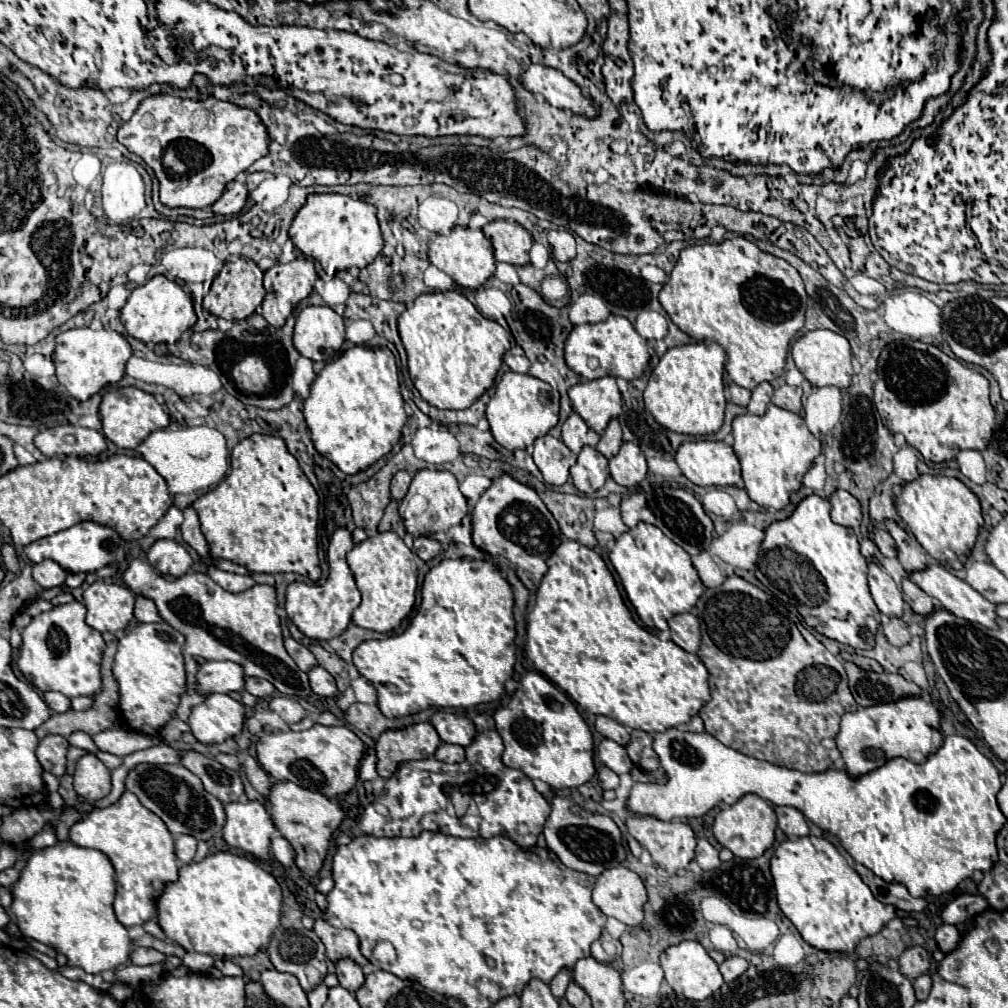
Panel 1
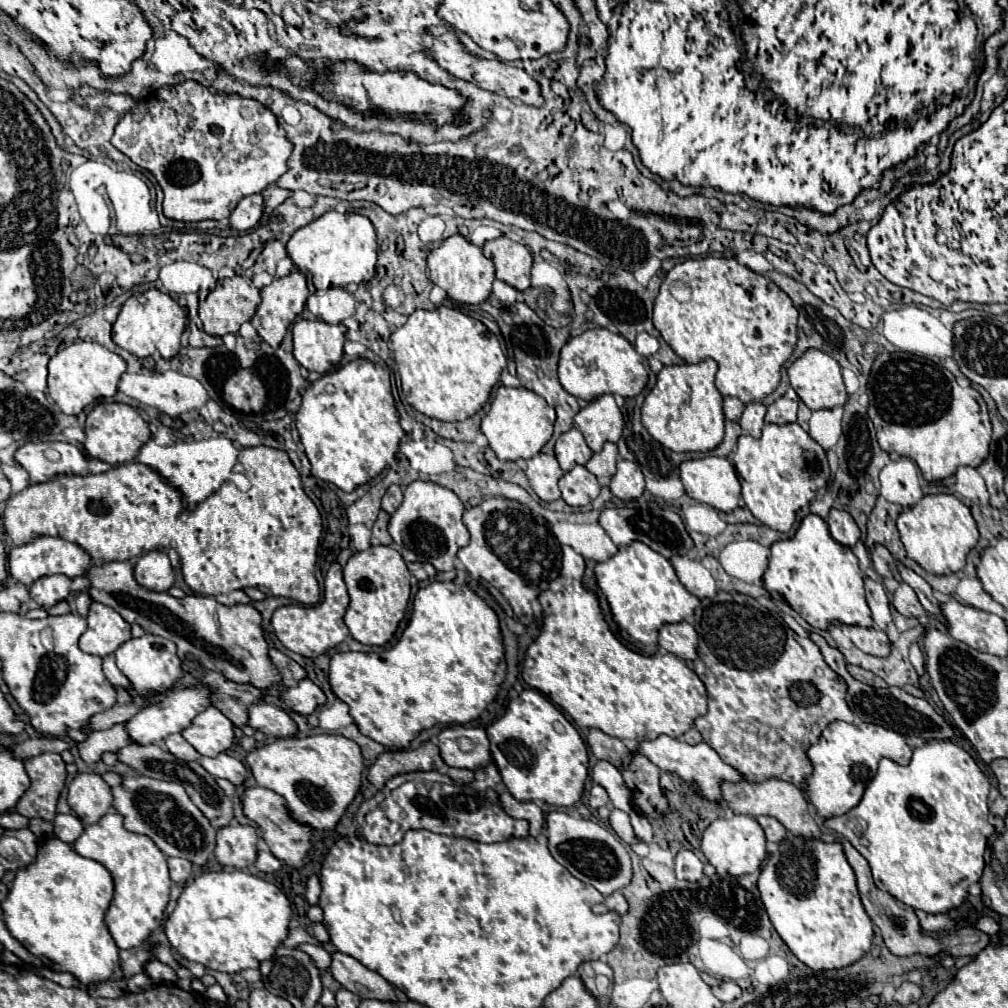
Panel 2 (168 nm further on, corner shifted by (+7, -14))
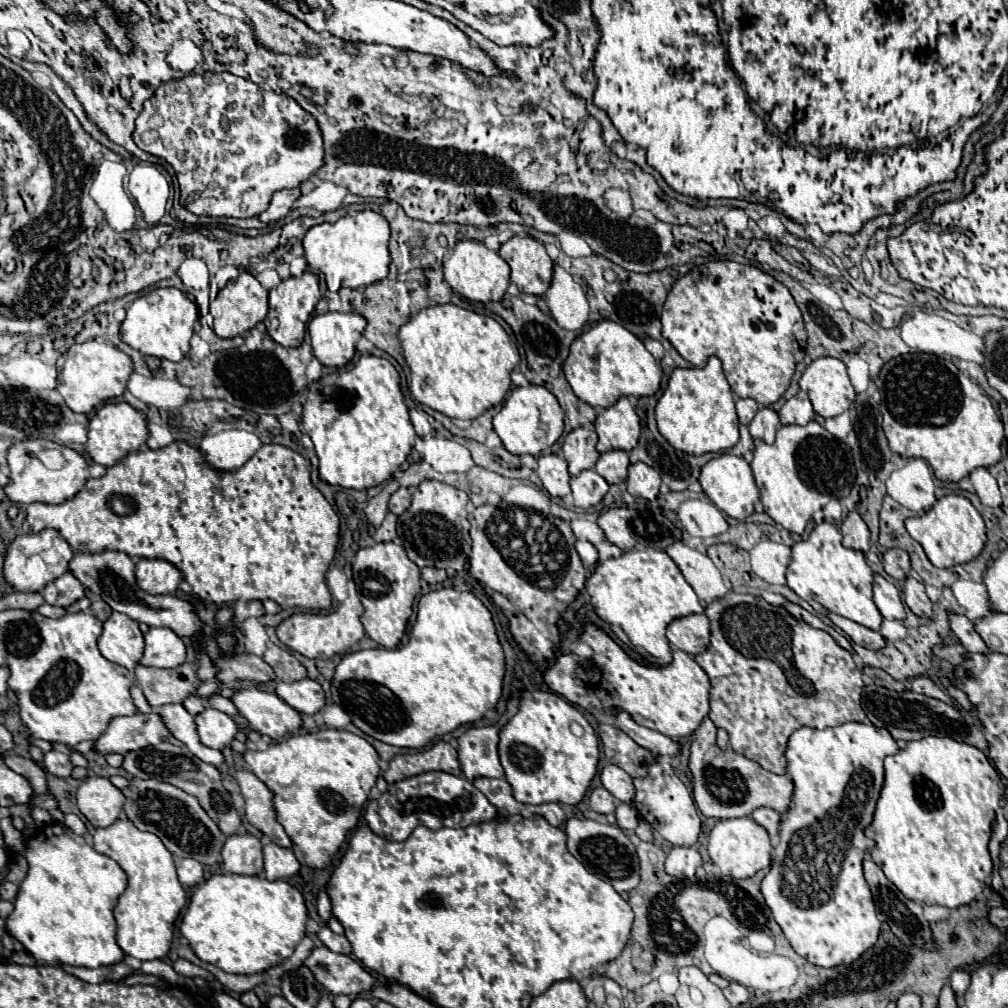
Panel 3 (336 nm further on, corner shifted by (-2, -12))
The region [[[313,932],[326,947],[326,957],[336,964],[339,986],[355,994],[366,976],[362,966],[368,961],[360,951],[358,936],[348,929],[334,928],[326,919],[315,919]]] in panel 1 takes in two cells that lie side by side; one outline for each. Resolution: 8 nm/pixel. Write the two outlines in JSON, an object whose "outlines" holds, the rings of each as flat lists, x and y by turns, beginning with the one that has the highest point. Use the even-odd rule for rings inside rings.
{"outlines":[[[315,919,313,932,326,947,326,957,332,962,340,960,352,960,361,967,368,961,360,951,360,942,358,936,348,929,334,928,326,919]],[[340,960,335,962,336,974,339,981,339,986,346,988,348,992,355,994,357,990,364,984,366,976,362,971,362,967,352,960]]]}

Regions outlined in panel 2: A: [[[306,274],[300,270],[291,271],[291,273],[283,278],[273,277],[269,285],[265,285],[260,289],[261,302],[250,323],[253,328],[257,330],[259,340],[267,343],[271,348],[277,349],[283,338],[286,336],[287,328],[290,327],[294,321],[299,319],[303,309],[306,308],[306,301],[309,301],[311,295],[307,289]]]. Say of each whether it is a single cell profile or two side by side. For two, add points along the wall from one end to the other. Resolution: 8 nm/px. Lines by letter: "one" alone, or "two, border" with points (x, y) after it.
A: one

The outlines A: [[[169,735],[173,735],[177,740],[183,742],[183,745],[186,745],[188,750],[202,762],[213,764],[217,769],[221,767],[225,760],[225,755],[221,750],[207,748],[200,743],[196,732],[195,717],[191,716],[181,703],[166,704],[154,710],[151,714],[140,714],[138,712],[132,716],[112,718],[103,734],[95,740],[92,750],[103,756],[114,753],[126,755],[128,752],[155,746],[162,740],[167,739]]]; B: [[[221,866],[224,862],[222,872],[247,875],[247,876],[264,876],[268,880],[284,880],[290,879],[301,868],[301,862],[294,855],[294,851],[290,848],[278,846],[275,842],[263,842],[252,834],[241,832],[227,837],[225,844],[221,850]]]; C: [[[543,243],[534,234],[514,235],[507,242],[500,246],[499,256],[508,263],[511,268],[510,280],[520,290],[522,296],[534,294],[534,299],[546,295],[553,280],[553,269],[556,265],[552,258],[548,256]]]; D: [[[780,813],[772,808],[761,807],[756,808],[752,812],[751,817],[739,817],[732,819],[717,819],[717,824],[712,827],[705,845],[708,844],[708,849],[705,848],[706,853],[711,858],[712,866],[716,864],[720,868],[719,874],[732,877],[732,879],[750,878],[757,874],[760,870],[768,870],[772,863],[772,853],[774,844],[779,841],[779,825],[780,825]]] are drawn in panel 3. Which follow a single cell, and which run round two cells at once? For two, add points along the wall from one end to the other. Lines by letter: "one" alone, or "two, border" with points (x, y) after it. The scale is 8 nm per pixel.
A: two, border (156, 710), (163, 722), (171, 734)
B: two, border (264, 842), (262, 845), (264, 875)
C: one
D: two, border (750, 817), (768, 834), (773, 844)

